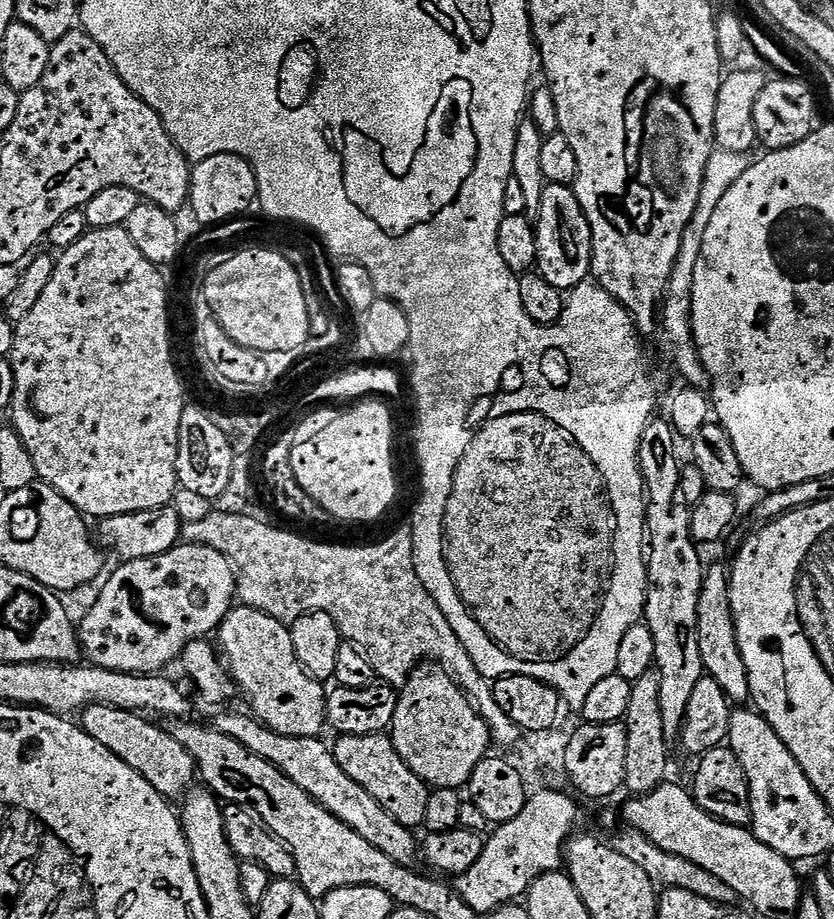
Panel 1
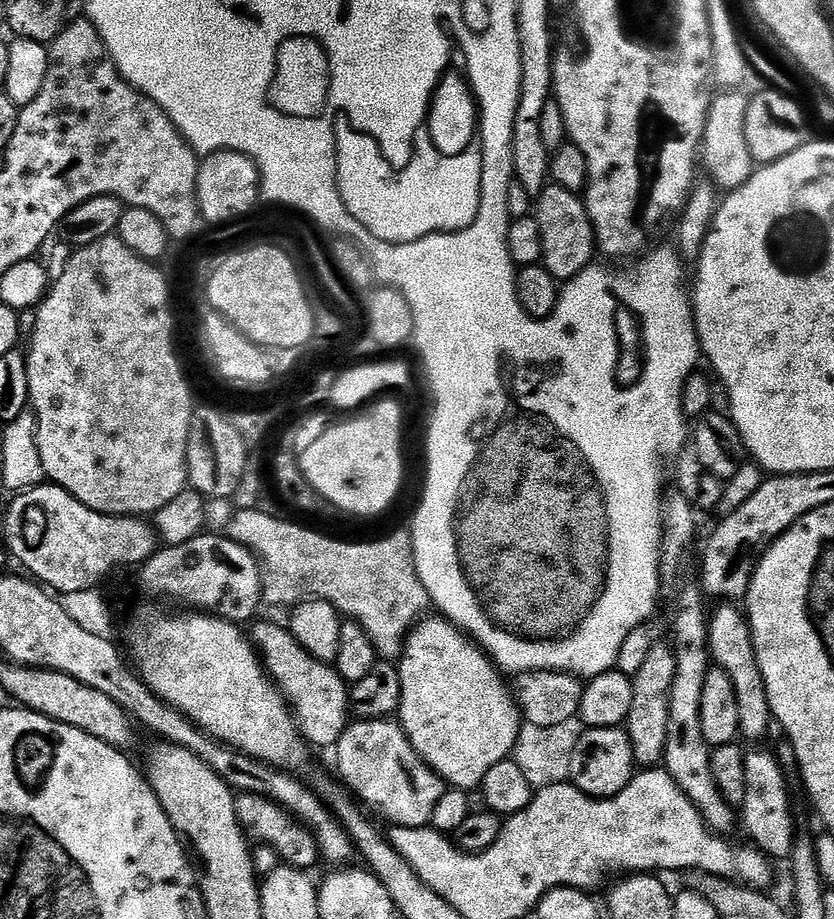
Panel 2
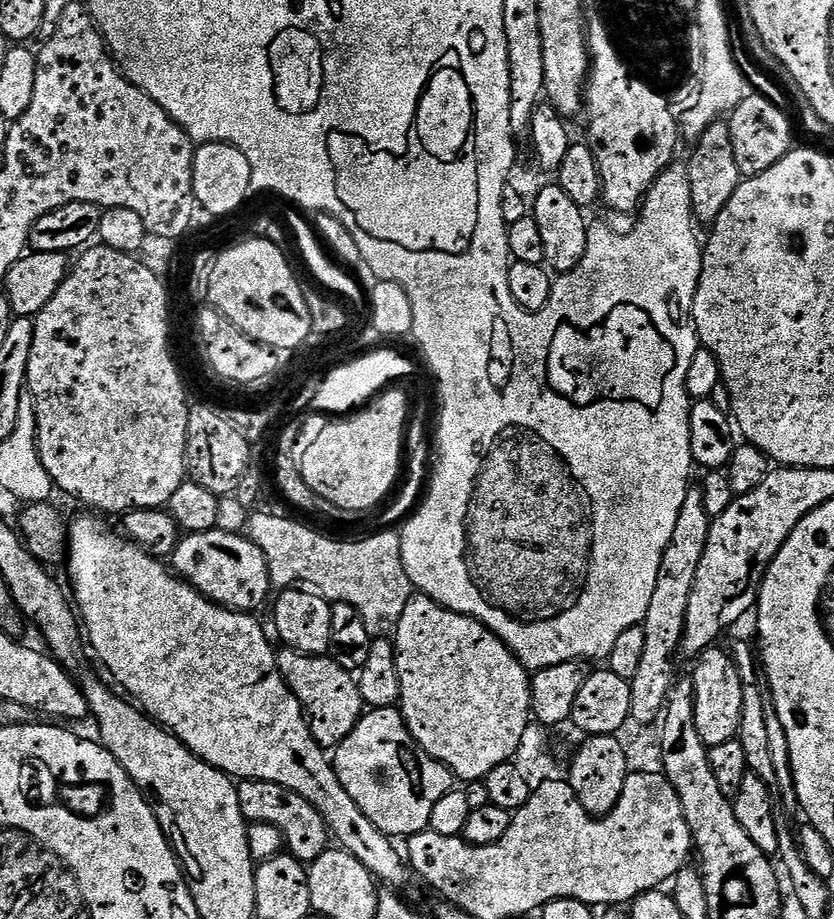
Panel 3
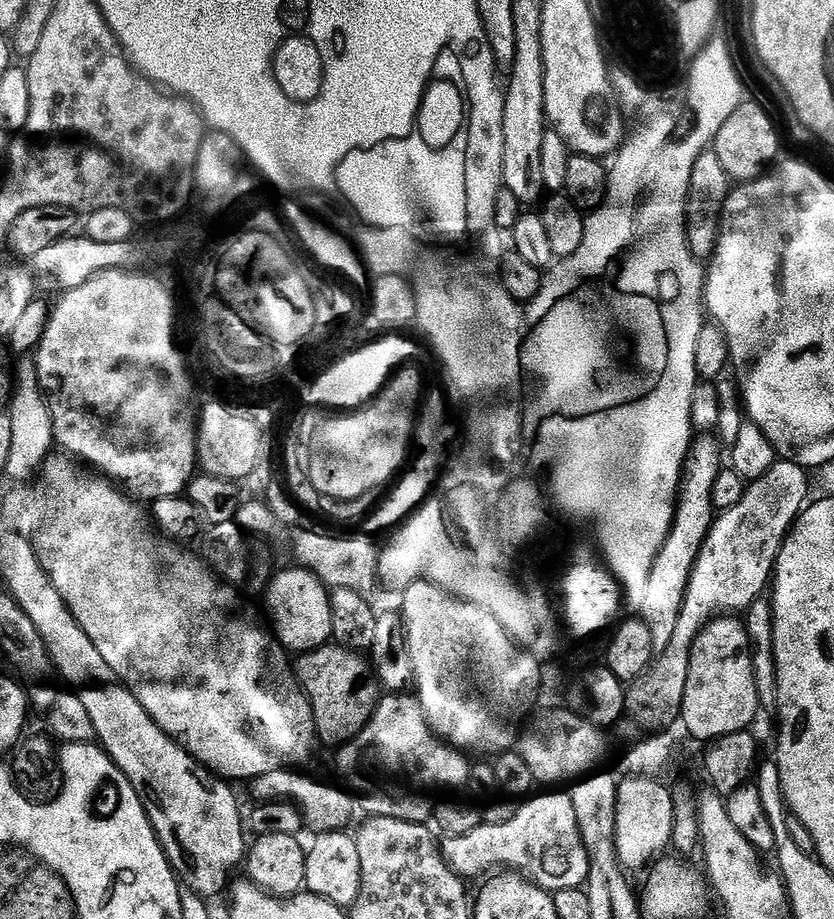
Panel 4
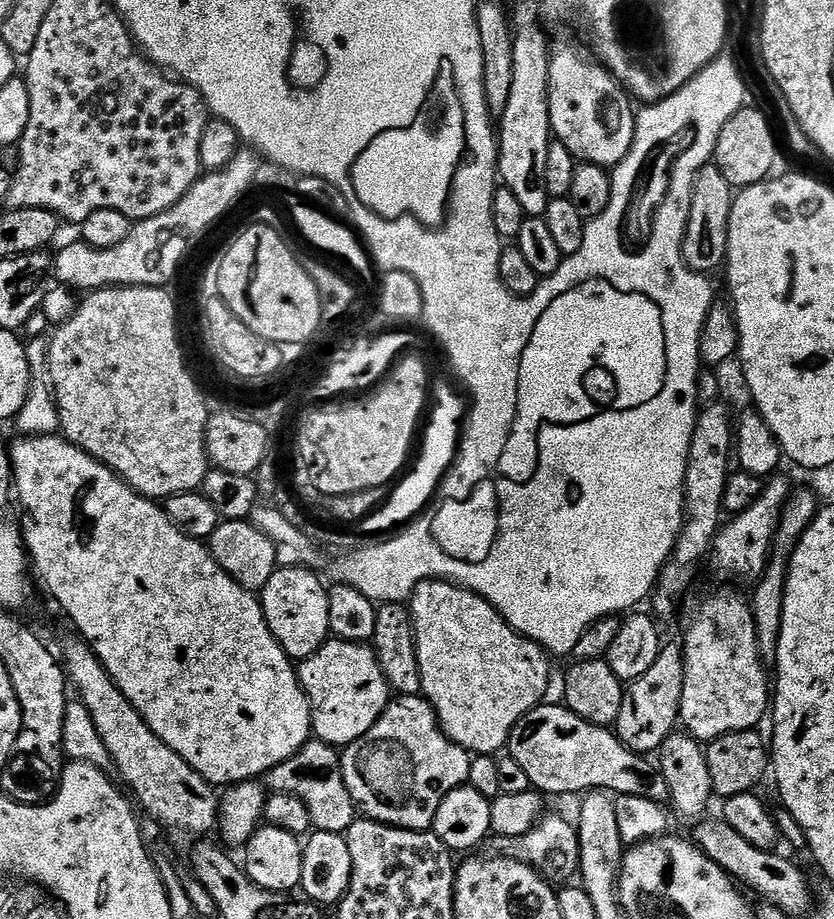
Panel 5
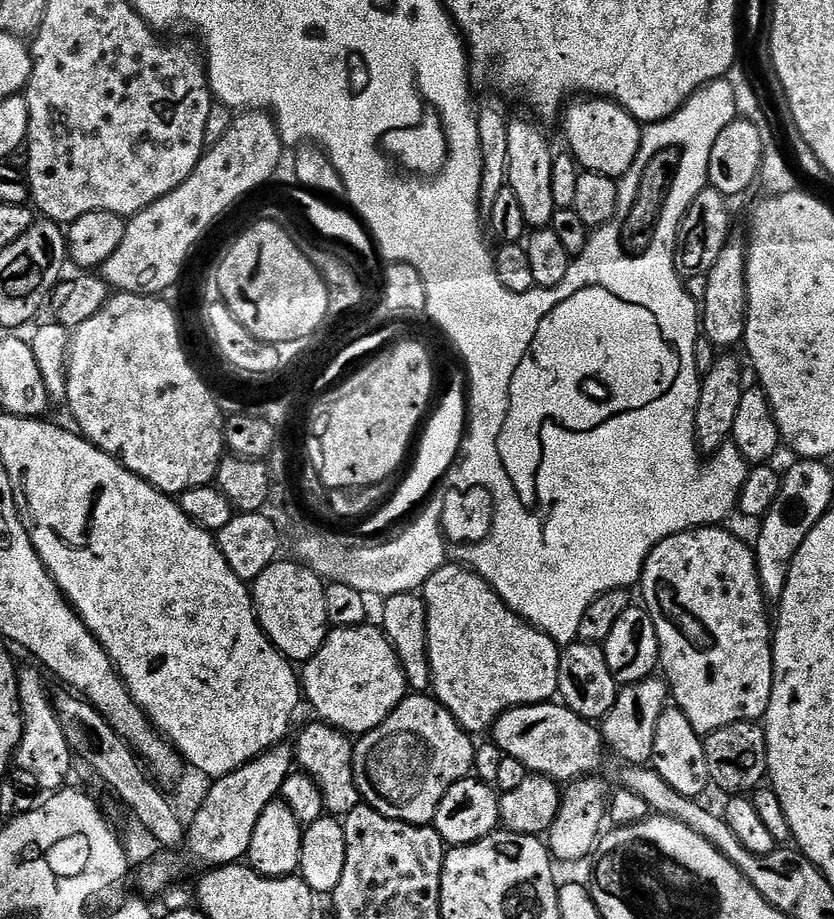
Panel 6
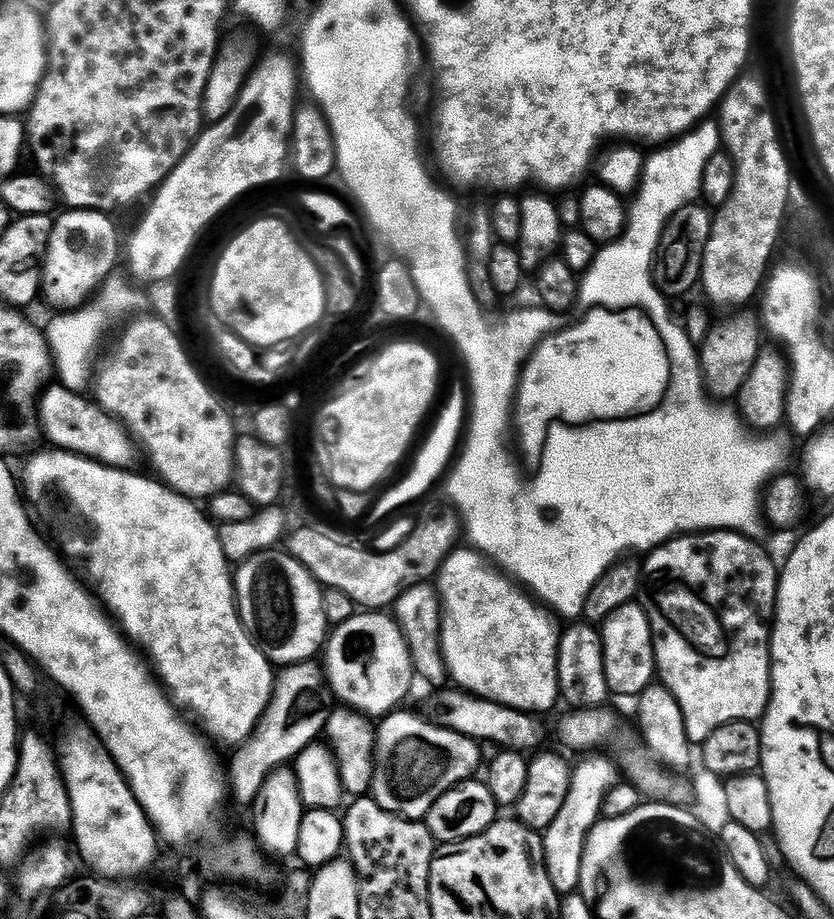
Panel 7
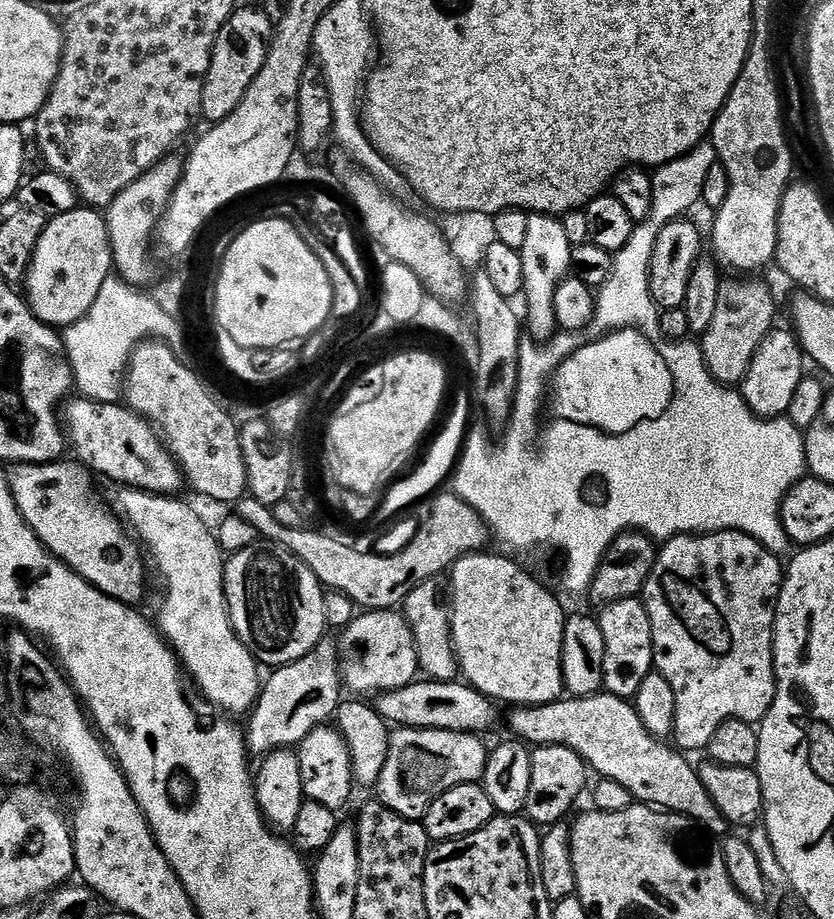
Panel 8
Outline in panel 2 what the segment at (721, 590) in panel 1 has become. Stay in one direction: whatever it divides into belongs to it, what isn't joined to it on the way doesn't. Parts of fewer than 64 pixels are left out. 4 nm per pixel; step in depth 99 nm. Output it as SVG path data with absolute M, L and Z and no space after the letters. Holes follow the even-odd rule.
M722 604L708 623L708 655L711 661L729 678L735 692L735 706L738 711L739 735L748 740L760 739L772 724L768 699L765 696L764 683L757 668L756 656L753 653L751 629L747 621L732 604Z

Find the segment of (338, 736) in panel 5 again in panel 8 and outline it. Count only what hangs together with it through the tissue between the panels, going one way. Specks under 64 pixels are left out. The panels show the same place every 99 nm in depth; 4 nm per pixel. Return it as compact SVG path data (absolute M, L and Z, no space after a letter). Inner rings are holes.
M368 610L363 614L357 615L356 619L343 629L341 640L338 640L338 647L340 649L340 671L342 673L343 683L352 691L352 694L360 694L356 692L372 692L371 694L379 694L382 692L393 692L395 688L401 688L407 684L413 683L417 679L420 672L420 663L418 662L418 654L416 653L416 639L412 633L412 627L408 625L408 621L404 619L403 615L396 610Z

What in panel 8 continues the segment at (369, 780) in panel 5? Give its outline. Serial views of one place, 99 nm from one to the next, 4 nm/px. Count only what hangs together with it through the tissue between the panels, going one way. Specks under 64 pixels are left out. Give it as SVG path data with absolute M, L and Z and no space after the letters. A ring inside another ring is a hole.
M400 728L391 733L388 741L388 757L382 766L382 774L378 781L380 801L389 812L396 812L408 820L423 821L430 806L446 790L459 784L475 784L483 781L484 771L488 765L489 749L479 735L470 732L451 732L450 730L434 730L433 728Z

